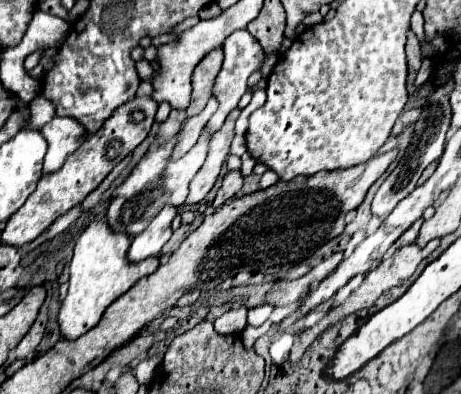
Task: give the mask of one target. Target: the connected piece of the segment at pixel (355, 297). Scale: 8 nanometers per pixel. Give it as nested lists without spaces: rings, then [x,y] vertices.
[[[432,240],[426,248],[418,248],[416,244],[410,244],[410,246],[404,246],[404,248],[400,248],[400,250],[394,250],[392,252],[392,256],[388,256],[388,258],[384,258],[384,264],[380,264],[380,268],[376,268],[376,272],[370,272],[366,278],[364,278],[364,282],[360,284],[360,288],[358,290],[354,290],[340,306],[336,306],[336,308],[332,308],[320,322],[316,322],[312,328],[308,328],[308,330],[304,330],[298,338],[296,338],[296,342],[294,342],[294,348],[292,348],[292,352],[290,352],[290,364],[292,366],[298,366],[300,364],[300,358],[302,358],[302,354],[306,352],[306,348],[326,330],[326,328],[330,328],[330,326],[334,326],[336,322],[340,322],[342,318],[346,318],[346,316],[350,316],[350,314],[354,314],[356,310],[362,310],[362,308],[370,308],[370,306],[374,306],[374,302],[378,300],[378,296],[382,296],[386,290],[390,290],[390,288],[394,288],[394,286],[400,286],[402,282],[406,282],[412,274],[414,274],[414,270],[416,270],[416,266],[436,248],[440,244],[440,240]]]

